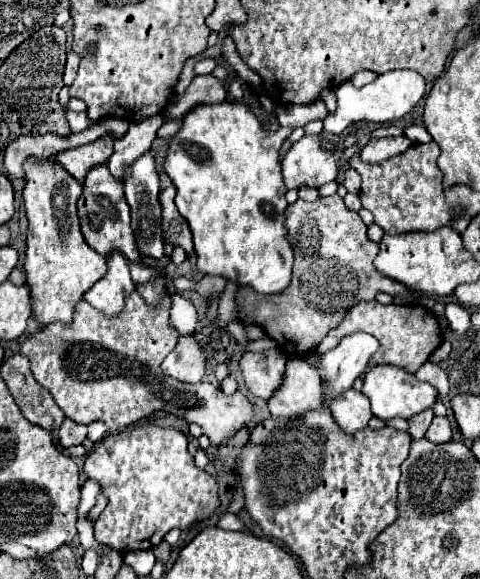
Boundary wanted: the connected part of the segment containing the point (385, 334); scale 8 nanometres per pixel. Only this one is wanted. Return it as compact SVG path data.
M361 301L359 305L349 309L347 317L335 329L331 329L331 333L327 333L327 337L319 343L317 351L327 353L329 349L337 347L343 337L347 337L355 331L365 331L379 339L381 347L371 359L373 365L377 365L377 363L393 365L393 367L401 367L409 373L415 373L443 341L435 315L429 313L427 309L423 309L421 305L411 305L411 309L409 309L405 305L381 305L377 301Z

